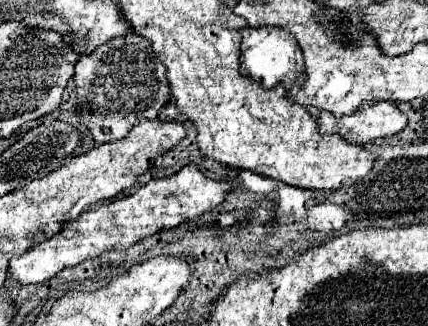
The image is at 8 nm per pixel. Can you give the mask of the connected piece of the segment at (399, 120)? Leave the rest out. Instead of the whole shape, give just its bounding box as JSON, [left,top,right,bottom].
[306,101,408,145]

